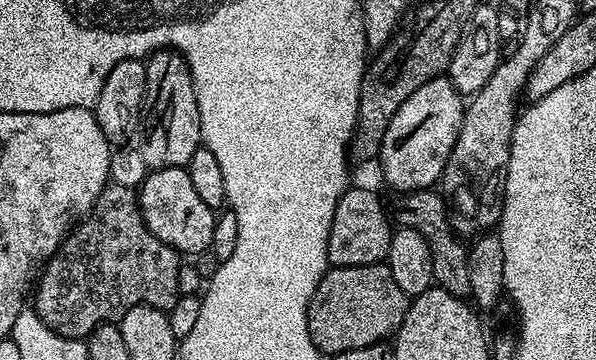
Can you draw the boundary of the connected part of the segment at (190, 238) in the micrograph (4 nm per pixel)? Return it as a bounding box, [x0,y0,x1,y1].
[137,167,215,254]

